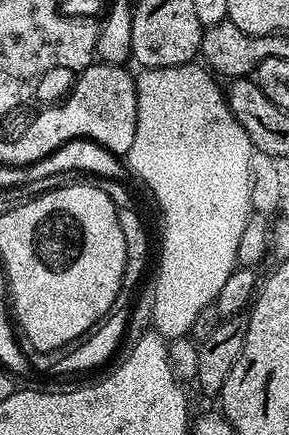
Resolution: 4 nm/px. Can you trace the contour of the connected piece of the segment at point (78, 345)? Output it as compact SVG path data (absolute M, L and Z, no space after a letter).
M134 206L119 208L119 220L121 221L121 233L125 233L125 249L127 250L127 264L125 265L125 273L123 274L123 290L117 293L115 304L111 310L107 312L101 325L94 328L93 334L90 337L84 338L82 341L76 342L74 345L68 345L62 350L57 351L35 351L30 356L30 363L32 368L43 371L56 371L59 375L75 375L78 371L91 371L94 367L99 367L111 354L115 351L115 346L119 343L119 338L123 335L123 330L127 327L127 318L131 315L131 295L129 291L133 290L139 283L139 278L143 275L143 266L147 263L147 227L143 224L141 216L135 212Z

